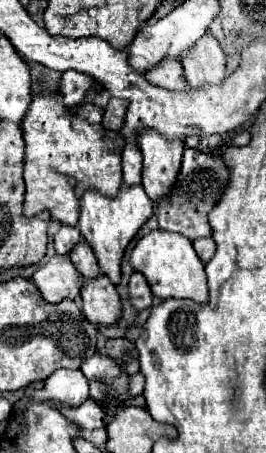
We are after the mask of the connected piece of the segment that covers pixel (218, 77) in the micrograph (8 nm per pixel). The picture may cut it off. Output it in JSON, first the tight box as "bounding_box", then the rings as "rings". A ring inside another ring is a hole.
{"bounding_box":[181,34,225,88],"rings":[[[211,34],[197,40],[193,50],[183,54],[181,64],[191,88],[203,88],[209,84],[219,86],[225,80],[225,54]]]}

